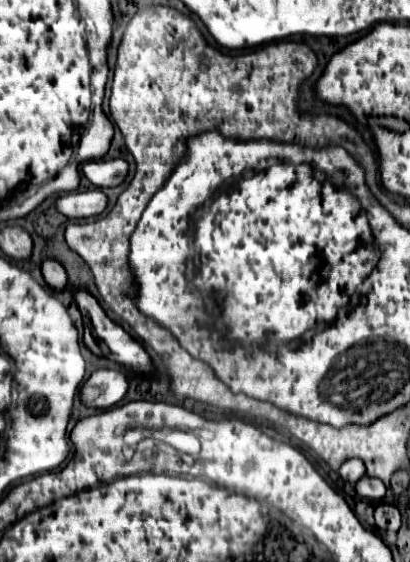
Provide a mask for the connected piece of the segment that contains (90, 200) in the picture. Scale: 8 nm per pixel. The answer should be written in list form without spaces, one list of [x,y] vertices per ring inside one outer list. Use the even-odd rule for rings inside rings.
[[[99,189],[95,191],[73,191],[73,193],[65,193],[57,199],[57,209],[69,217],[69,219],[77,219],[77,217],[95,217],[101,215],[107,207],[107,195]]]

